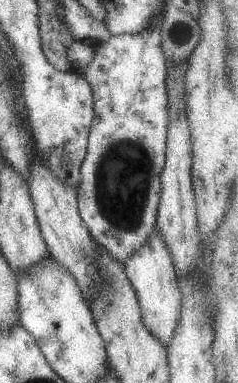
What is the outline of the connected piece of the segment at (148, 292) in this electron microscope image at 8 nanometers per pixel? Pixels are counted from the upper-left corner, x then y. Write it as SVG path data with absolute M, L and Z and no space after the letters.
M155 225L146 242L132 254L129 254L122 265L126 278L134 289L142 324L165 347L172 338L173 330L177 327L181 296L170 251L168 251L168 247L166 247Z

